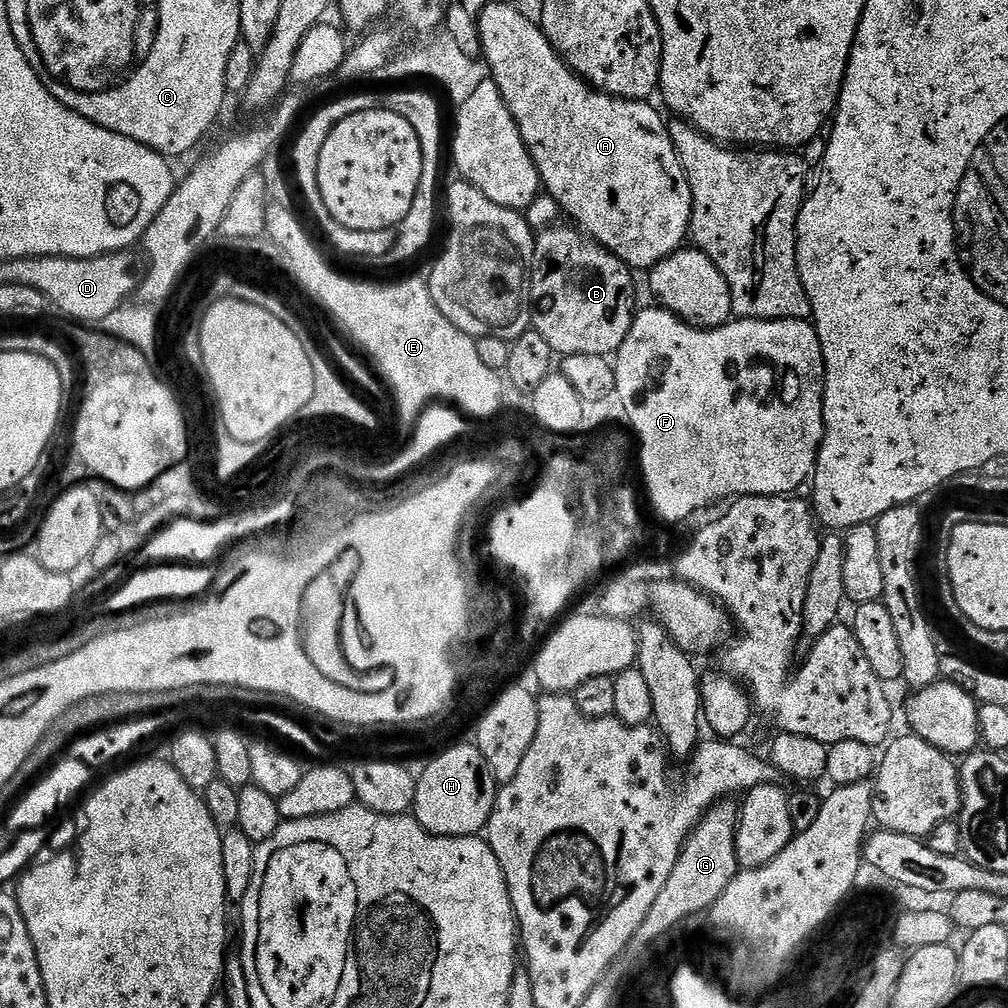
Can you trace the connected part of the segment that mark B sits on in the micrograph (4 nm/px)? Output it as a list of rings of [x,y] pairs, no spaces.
[[[553,226],[543,229],[536,236],[536,249],[532,251],[532,263],[530,265],[530,302],[532,303],[532,328],[542,334],[542,338],[546,338],[546,342],[550,342],[553,353],[559,354],[561,357],[573,356],[574,354],[598,354],[599,356],[611,357],[622,346],[622,342],[626,342],[626,334],[630,334],[630,326],[632,318],[637,311],[636,304],[636,284],[632,281],[634,276],[633,269],[627,264],[622,263],[617,256],[603,248],[595,240],[589,238],[583,231],[577,230],[575,227],[560,228],[561,226]]]

